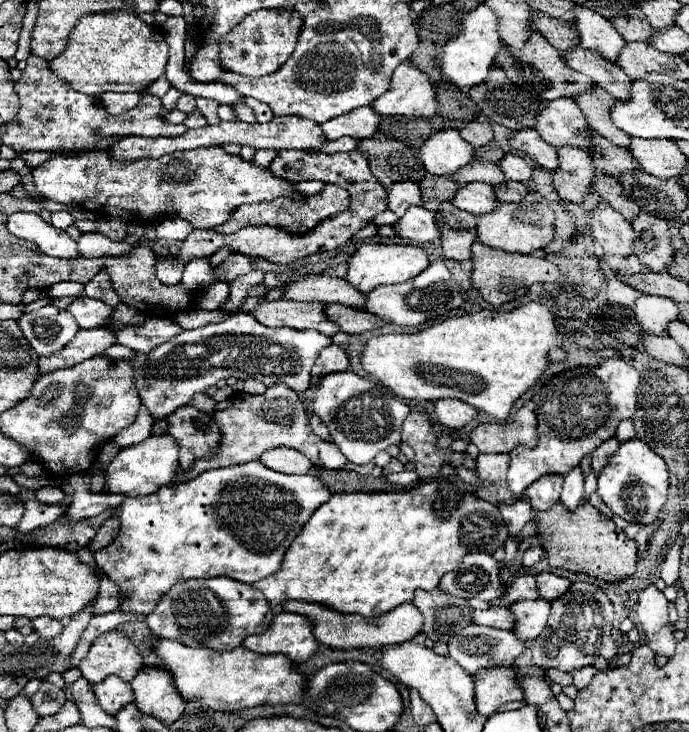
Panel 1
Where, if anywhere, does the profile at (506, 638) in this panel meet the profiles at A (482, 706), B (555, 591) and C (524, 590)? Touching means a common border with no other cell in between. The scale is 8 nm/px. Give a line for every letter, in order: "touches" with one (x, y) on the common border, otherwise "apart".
A: touches (493, 667)
B: apart
C: apart

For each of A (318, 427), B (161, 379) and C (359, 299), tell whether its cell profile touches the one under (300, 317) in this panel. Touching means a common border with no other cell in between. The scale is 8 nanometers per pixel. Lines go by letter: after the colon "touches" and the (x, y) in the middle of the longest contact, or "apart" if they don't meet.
A: apart
B: touches (288, 327)
C: touches (304, 301)

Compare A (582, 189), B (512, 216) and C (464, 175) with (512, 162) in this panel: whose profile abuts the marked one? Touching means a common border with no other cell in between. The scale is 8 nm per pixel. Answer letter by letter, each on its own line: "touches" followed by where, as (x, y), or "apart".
A: apart
B: apart
C: touches (502, 171)

